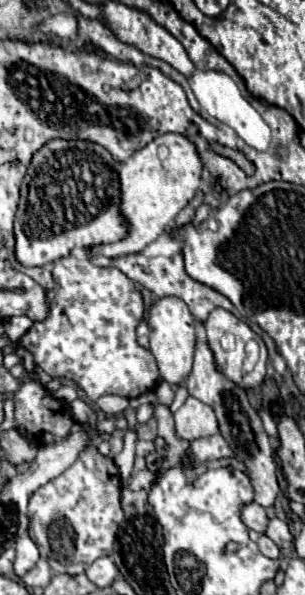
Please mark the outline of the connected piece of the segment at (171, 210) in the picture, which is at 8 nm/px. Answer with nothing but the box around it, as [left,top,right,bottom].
[91,134,203,258]

